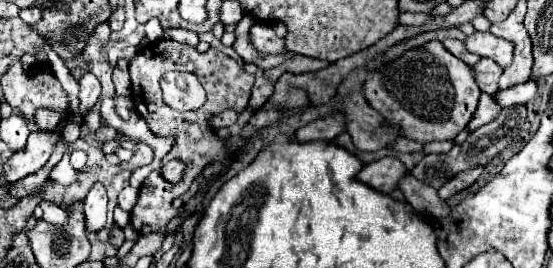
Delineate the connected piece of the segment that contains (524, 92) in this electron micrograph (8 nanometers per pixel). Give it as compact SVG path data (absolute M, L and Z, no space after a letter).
M529 80L525 84L517 84L509 90L499 90L495 94L497 102L507 108L507 106L515 106L515 104L527 104L529 100L533 100L537 94L537 82L535 80Z

